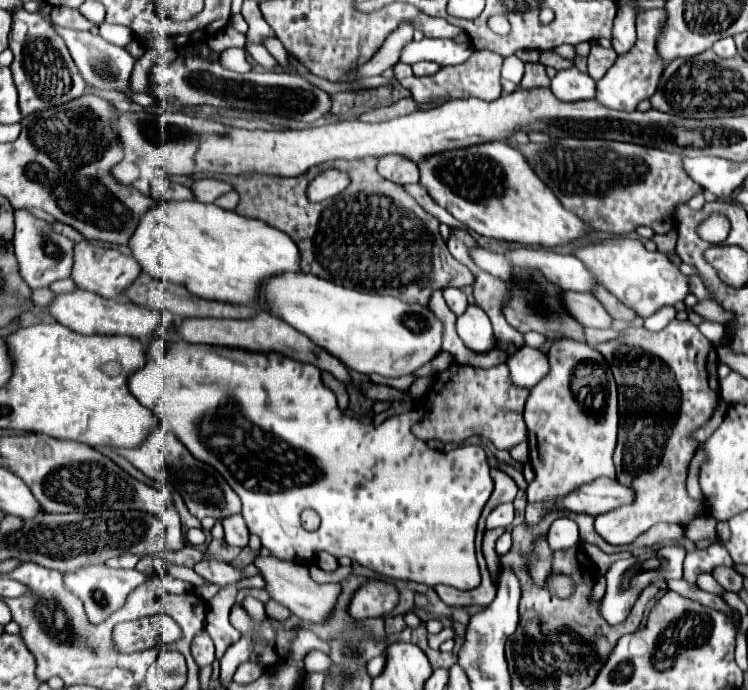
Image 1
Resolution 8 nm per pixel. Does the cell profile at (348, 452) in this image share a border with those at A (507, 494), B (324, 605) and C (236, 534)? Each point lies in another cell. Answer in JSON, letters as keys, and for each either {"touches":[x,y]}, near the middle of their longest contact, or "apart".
{"A":{"touches":[493,487]},"B":{"touches":[288,559]},"C":{"touches":[245,523]}}

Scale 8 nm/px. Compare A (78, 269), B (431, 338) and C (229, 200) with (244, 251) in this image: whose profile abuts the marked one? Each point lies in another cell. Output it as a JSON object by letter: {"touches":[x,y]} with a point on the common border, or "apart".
{"A":{"touches":[134,257]},"B":{"touches":[275,275]},"C":{"touches":[223,208]}}

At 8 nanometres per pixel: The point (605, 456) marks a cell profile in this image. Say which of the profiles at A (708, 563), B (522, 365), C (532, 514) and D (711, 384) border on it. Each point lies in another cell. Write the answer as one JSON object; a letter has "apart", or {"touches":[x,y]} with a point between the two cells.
{"A":"apart","B":{"touches":[545,373]},"C":{"touches":[537,503]},"D":{"touches":[618,405]}}

